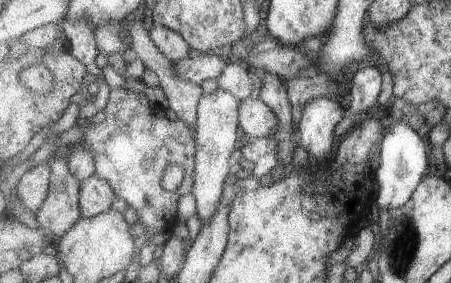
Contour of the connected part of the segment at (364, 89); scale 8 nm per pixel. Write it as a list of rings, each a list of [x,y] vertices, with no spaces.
[[[368,66],[360,70],[354,78],[354,85],[350,95],[352,102],[349,115],[365,114],[382,101],[384,91],[384,74],[378,66]]]

